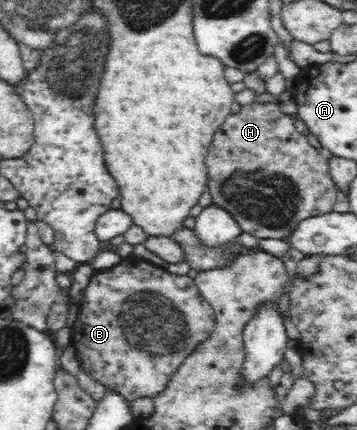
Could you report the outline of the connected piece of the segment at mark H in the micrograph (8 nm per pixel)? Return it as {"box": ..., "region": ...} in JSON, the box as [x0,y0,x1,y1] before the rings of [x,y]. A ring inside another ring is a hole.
{"box":[206,103,337,241],"region":[[[251,103],[241,106],[237,114],[230,114],[228,123],[221,125],[206,151],[209,182],[206,190],[213,196],[213,204],[227,209],[241,225],[257,239],[285,241],[297,224],[306,218],[331,212],[337,200],[337,188],[332,181],[328,162],[319,151],[311,148],[307,140],[295,132],[293,119],[282,114],[276,103]]]}

